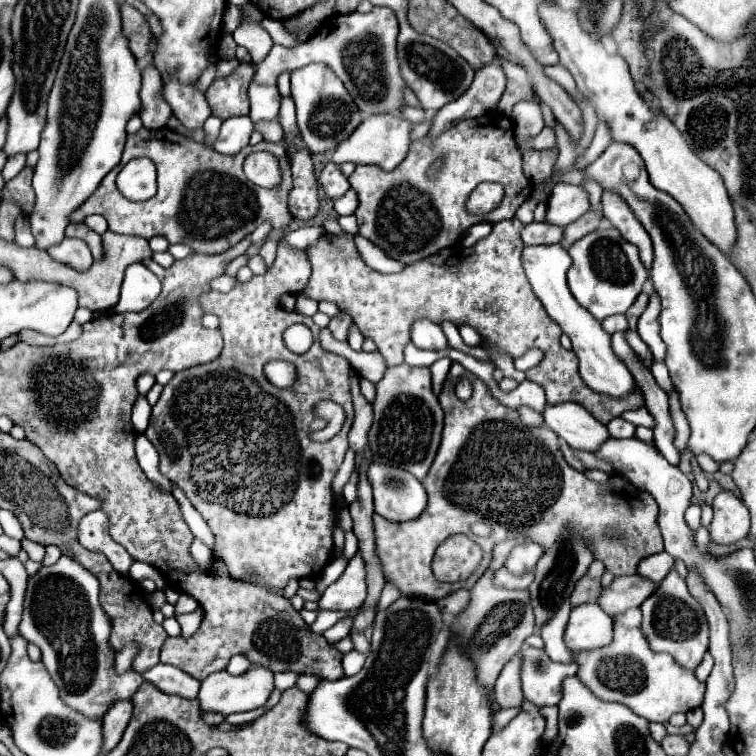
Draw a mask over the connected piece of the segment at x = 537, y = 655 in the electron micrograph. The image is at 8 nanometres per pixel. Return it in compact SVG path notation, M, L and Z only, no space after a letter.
M528 647L522 653L522 693L524 699L536 707L558 705L562 693L562 679L578 671L575 662L570 665L552 661L544 649Z

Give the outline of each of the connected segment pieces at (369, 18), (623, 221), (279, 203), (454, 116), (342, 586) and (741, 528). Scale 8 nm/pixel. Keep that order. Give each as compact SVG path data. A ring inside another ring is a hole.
M374 7L370 13L346 13L346 15L332 15L318 27L318 31L310 37L310 41L300 43L294 49L286 49L282 45L274 45L264 61L256 65L254 81L250 83L248 97L250 97L250 119L276 119L280 109L280 93L278 93L278 75L286 69L300 69L310 63L324 63L328 65L350 91L358 109L366 115L372 113L392 113L404 107L402 89L406 87L400 79L400 67L396 57L396 35L398 35L398 21L392 9L388 7Z
M604 191L602 193L602 207L604 207L604 217L626 237L630 243L634 243L640 249L640 259L644 267L650 267L652 263L652 243L650 235L642 227L642 223L634 217L632 209L624 199L614 193L614 191Z
M164 127L158 131L148 131L148 129L140 129L136 135L128 135L126 139L126 147L122 153L122 161L102 179L100 187L94 191L94 195L90 195L90 199L72 215L72 223L80 223L84 221L88 215L92 213L100 213L106 217L108 221L108 229L114 233L124 233L124 235L136 235L136 237L144 237L144 239L152 239L154 235L164 235L170 243L184 243L190 245L196 253L222 253L228 247L236 245L238 241L242 241L244 237L248 237L260 223L270 221L274 229L286 229L290 225L290 221L294 219L292 213L288 211L288 193L292 191L292 173L290 173L290 163L286 157L286 149L282 143L268 143L268 141L260 141L258 145L248 145L244 147L240 153L236 155L220 155L212 149L206 149L204 145L186 139L182 135L178 135L176 131ZM257 151L270 151L274 153L274 157L278 159L278 167L282 171L282 185L278 189L262 189L254 183L250 183L244 177L242 171L242 163L246 159L246 155ZM134 157L148 157L154 161L156 171L158 171L158 193L148 199L148 201L128 201L126 197L122 197L122 193L116 189L116 175L120 173L122 165Z
M494 59L490 65L476 71L470 89L462 97L458 97L454 103L448 103L436 113L430 135L440 135L442 131L446 131L446 127L452 127L462 119L480 117L490 109L496 109L504 93L504 87L506 87L506 75L502 75L498 59Z
M356 553L346 571L334 581L318 601L318 611L352 611L358 609L366 599L366 569L362 557Z
M720 491L714 497L712 509L714 509L714 519L710 525L710 537L712 533L716 533L714 543L732 545L746 539L750 531L750 513L748 507L742 503L742 499L734 497L730 491Z

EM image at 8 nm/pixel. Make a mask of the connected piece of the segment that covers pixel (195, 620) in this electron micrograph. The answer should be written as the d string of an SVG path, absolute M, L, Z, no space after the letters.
M196 609L196 611L186 613L186 615L176 615L176 619L178 619L180 627L182 627L180 637L192 637L192 635L198 631L198 627L200 627L202 611L200 611L200 609Z

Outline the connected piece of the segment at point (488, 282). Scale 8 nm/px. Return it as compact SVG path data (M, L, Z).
M516 217L500 221L486 239L480 239L474 247L470 247L470 255L452 255L440 267L430 261L418 261L392 275L366 267L366 263L358 259L352 235L322 235L306 249L312 275L300 295L314 301L330 301L346 311L362 335L374 341L388 367L404 361L404 347L410 343L410 327L414 321L428 319L436 325L450 321L456 327L474 327L480 333L484 347L510 357L520 357L532 347L542 349L544 359L538 363L536 371L532 369L534 375L528 375L528 379L544 387L550 403L580 403L604 425L610 419L620 417L622 411L644 405L640 389L636 389L630 397L612 399L590 391L590 387L582 383L582 377L578 375L578 357L574 351L566 351L560 345L562 329L558 323L552 325L552 319L546 315L524 275L520 263L520 253L524 247L520 239L522 227L524 223Z

